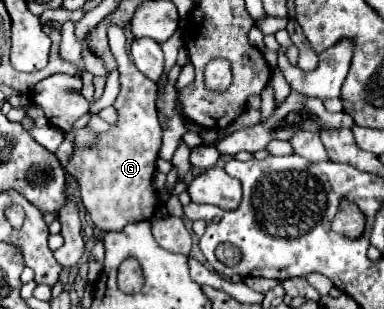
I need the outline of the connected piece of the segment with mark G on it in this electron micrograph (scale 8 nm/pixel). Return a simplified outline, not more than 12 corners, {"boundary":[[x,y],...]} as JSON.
{"boundary":[[108,28],[118,124],[66,166],[94,226],[122,230],[160,206],[152,186],[158,86]]}

